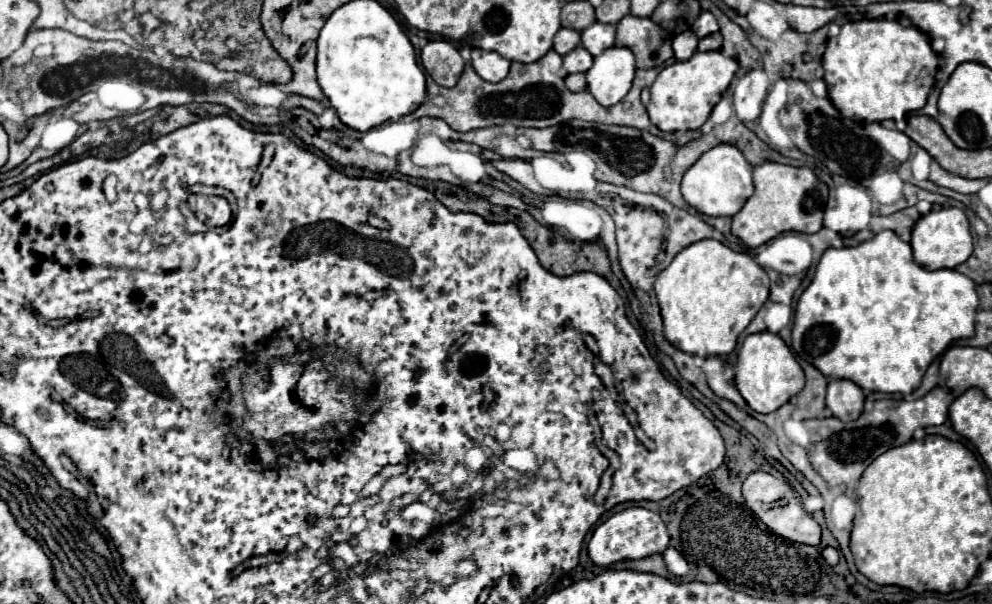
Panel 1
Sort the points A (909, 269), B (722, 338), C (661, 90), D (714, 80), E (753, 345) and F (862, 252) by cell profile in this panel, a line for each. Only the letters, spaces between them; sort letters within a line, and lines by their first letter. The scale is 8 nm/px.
A F
B
C D
E

